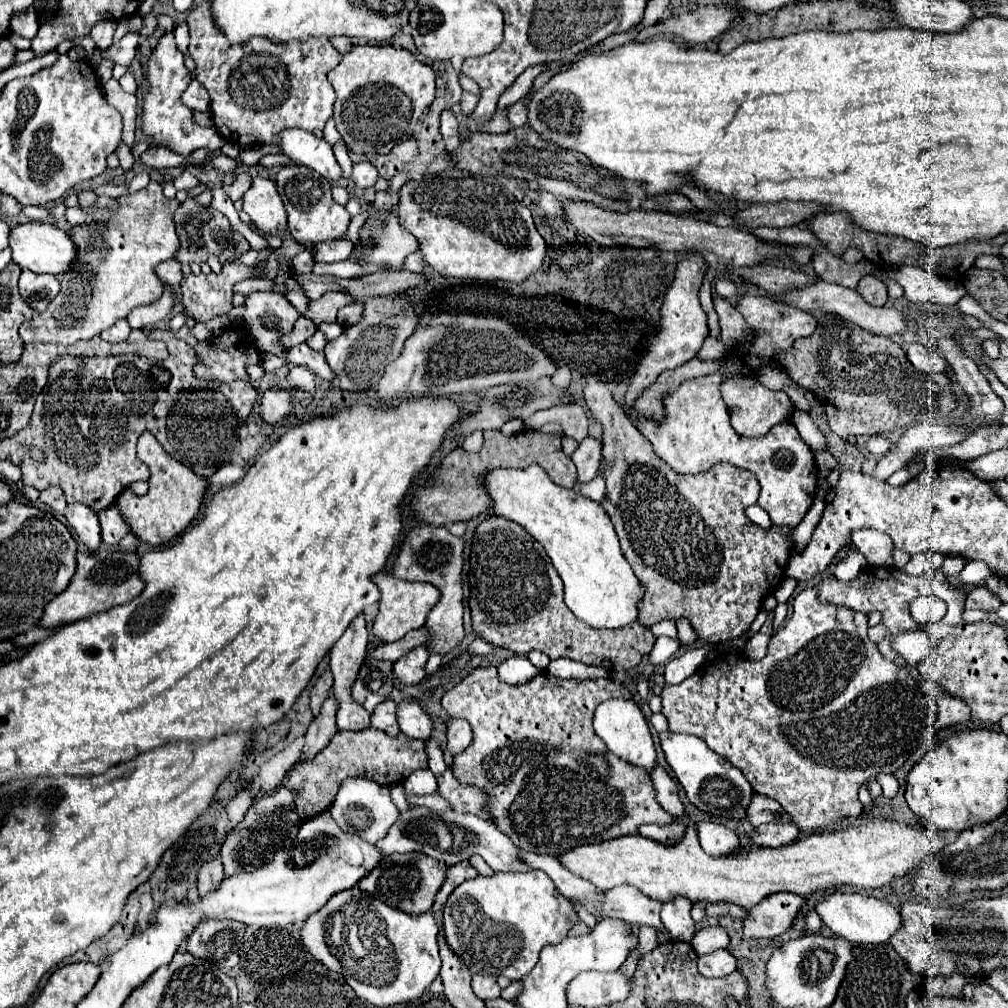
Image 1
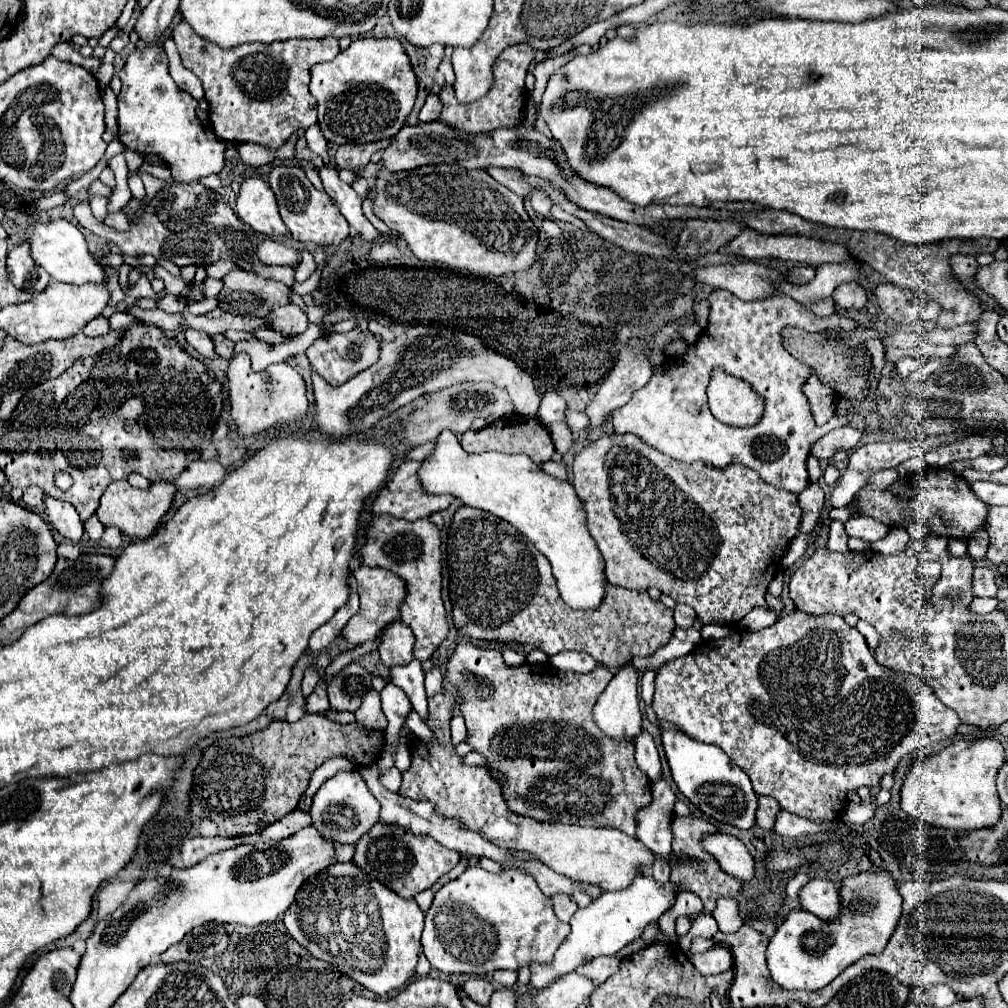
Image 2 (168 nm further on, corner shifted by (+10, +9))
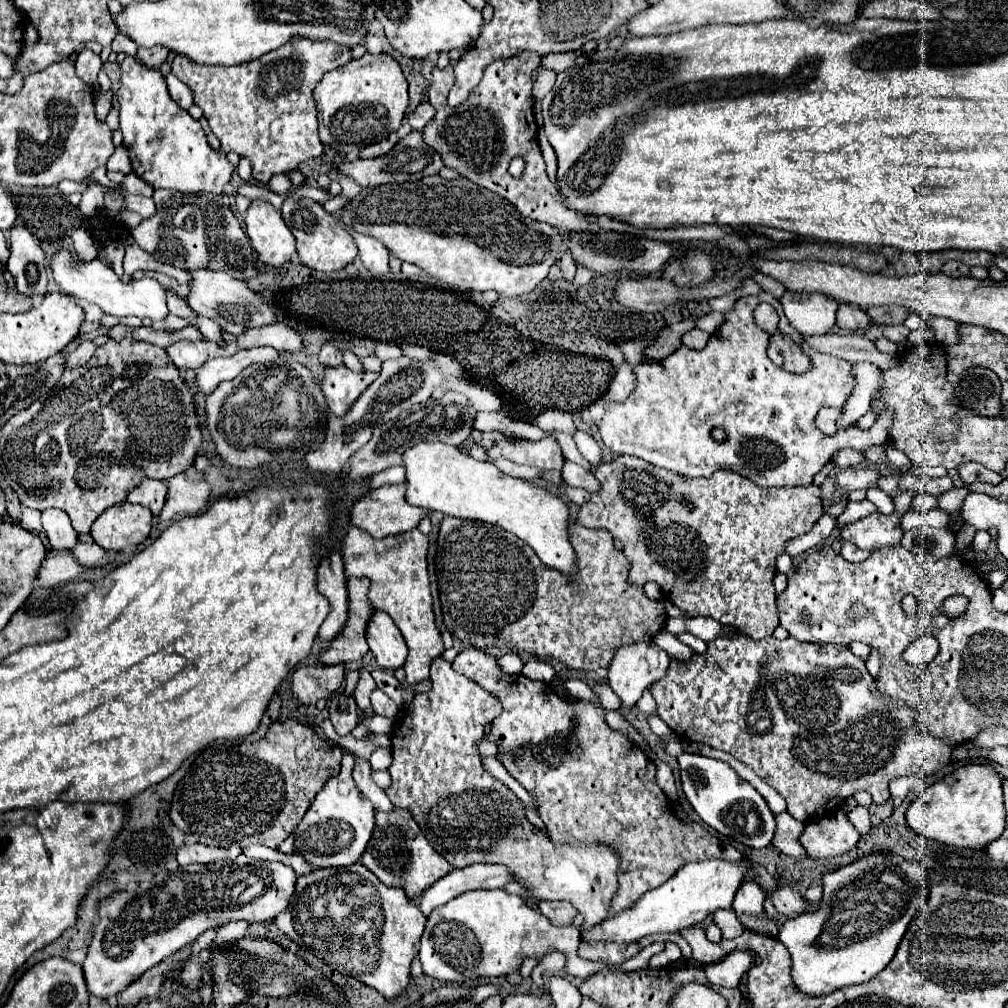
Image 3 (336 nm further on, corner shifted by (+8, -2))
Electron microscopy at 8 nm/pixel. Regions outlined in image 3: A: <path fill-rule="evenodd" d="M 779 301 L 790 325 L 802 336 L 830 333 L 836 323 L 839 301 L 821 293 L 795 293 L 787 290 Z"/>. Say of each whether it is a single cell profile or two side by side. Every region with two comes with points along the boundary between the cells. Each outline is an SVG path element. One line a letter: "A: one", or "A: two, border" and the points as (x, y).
A: one

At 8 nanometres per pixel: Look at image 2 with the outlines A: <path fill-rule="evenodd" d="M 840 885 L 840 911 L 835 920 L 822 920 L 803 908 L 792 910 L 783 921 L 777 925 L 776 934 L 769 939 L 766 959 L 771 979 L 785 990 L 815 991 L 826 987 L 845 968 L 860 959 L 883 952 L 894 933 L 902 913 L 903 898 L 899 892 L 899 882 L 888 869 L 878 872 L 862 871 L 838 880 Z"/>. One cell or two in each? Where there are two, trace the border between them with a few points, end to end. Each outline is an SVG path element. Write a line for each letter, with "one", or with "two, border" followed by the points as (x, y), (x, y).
A: one

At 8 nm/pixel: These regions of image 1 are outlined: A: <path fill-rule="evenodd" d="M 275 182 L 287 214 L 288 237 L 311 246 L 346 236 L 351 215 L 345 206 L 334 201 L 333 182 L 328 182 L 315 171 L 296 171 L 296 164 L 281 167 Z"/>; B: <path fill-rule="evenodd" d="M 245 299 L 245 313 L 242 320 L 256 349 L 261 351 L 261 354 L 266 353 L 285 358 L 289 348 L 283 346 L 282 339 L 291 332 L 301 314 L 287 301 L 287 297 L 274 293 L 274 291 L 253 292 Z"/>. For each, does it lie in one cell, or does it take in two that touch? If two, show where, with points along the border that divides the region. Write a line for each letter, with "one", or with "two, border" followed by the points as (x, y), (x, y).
A: one
B: one

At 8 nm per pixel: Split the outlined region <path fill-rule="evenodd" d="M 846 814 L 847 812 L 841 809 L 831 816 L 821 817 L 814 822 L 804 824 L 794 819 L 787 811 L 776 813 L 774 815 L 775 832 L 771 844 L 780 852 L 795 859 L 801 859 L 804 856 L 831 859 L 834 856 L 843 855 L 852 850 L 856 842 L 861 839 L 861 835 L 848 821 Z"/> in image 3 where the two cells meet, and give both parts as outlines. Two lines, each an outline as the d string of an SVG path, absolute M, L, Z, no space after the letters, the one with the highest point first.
M841 809L831 816L805 823L798 841L806 856L831 859L852 850L861 835L848 821L846 814Z
M787 811L776 813L774 820L775 832L771 841L772 846L795 859L804 858L806 853L798 839L805 824L798 822Z

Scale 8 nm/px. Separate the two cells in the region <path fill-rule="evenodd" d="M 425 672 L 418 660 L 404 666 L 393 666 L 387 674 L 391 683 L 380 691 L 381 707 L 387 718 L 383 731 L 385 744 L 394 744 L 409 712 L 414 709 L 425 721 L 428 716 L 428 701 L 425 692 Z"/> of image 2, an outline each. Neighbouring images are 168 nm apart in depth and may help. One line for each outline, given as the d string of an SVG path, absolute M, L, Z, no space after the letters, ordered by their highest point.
M411 660L404 666L393 666L387 674L391 678L391 683L404 691L412 709L420 715L421 720L425 721L428 716L428 701L425 692L424 679L425 672L418 660Z
M392 683L380 691L380 696L381 707L387 718L387 725L383 731L385 744L394 744L400 736L406 716L412 710L412 705L404 691Z

